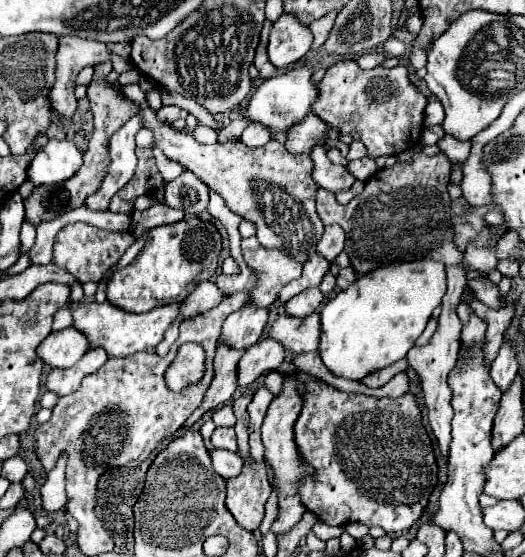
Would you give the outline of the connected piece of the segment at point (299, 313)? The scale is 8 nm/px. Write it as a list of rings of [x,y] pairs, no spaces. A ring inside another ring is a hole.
[[[312,287],[312,289],[306,289],[304,293],[292,297],[292,299],[288,301],[286,309],[288,309],[288,313],[294,315],[294,317],[306,317],[308,313],[312,313],[312,311],[318,309],[318,305],[322,303],[322,299],[324,299],[322,291],[320,291],[318,287]]]

